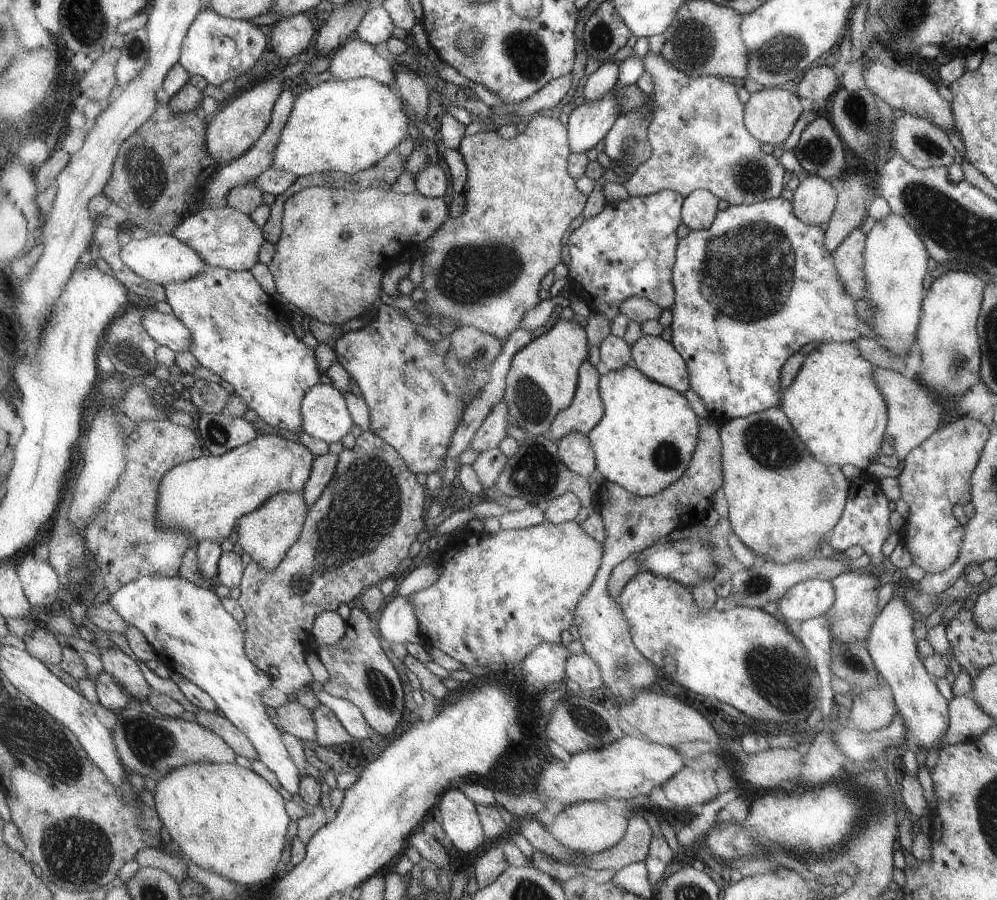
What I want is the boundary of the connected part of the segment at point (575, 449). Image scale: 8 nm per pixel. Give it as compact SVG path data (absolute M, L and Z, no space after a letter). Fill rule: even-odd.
M575 432L575 434L569 434L567 438L559 440L557 444L559 444L561 458L565 460L565 464L573 472L577 472L585 478L589 478L593 474L593 470L597 466L595 464L595 450L593 450L587 434Z

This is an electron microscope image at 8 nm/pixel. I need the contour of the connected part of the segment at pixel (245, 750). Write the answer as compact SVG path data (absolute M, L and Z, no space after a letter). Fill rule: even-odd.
M143 664L143 672L145 672L145 676L147 676L147 682L153 686L153 692L157 692L157 694L159 694L159 692L165 692L165 694L169 694L171 698L175 698L177 702L185 704L187 712L191 712L199 724L203 724L205 728L209 728L209 730L217 732L219 736L223 736L223 738L227 740L227 744L231 744L233 750L235 750L239 756L245 756L247 760L261 760L261 754L259 754L259 750L255 748L255 744L251 742L251 738L249 738L243 730L239 730L229 718L223 718L221 714L207 712L207 710L195 706L195 704L193 704L191 700L187 700L187 696L177 688L177 684L175 684L173 678L171 678L171 680L163 680L163 678L161 678L155 670L151 670L147 664Z

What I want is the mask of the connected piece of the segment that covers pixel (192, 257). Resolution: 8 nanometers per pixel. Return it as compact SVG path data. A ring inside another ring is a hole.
M149 234L147 240L125 240L121 256L131 270L135 270L139 276L159 286L187 284L195 280L199 274L203 274L209 266L209 262L205 262L203 256L191 244L183 242L175 234L165 234L165 236Z

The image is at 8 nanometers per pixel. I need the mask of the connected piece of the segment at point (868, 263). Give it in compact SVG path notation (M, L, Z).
M889 214L883 220L877 220L867 234L867 248L863 250L863 272L867 276L867 298L873 302L875 316L869 318L877 332L877 342L887 348L897 358L907 358L915 348L915 330L919 330L917 322L921 314L923 296L923 274L927 270L927 254L925 242L919 238L915 228L897 214Z

